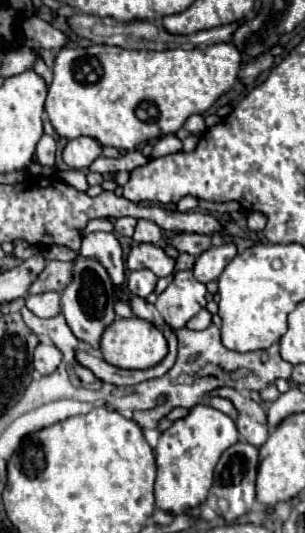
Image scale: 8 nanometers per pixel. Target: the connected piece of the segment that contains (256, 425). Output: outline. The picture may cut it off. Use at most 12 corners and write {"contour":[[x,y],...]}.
{"contour":[[216,388],[240,414],[240,436],[260,448],[268,436],[264,408],[244,392]]}

